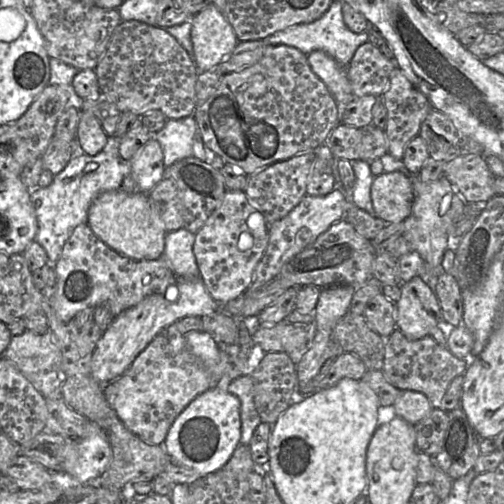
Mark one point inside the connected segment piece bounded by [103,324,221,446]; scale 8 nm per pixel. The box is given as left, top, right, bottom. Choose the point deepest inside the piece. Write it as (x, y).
(165, 377)

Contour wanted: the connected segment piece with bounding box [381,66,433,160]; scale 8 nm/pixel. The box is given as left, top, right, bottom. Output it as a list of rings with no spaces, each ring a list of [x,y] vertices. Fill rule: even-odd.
[[[397,66],[392,71],[389,84],[381,98],[387,112],[387,122],[384,128],[388,141],[387,153],[395,159],[402,160],[405,146],[419,134],[421,123],[433,107],[427,97],[407,79]]]

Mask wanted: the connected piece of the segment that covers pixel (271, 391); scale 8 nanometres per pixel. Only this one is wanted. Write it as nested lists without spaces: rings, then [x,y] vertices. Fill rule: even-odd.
[[[265,352],[251,376],[254,403],[262,422],[275,424],[285,410],[301,399],[297,365],[285,352]]]

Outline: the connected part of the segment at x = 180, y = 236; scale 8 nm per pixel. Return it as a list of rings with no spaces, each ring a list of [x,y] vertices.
[[[185,228],[168,232],[166,235],[163,257],[178,279],[200,279],[200,272],[193,251],[195,238],[196,235]]]

